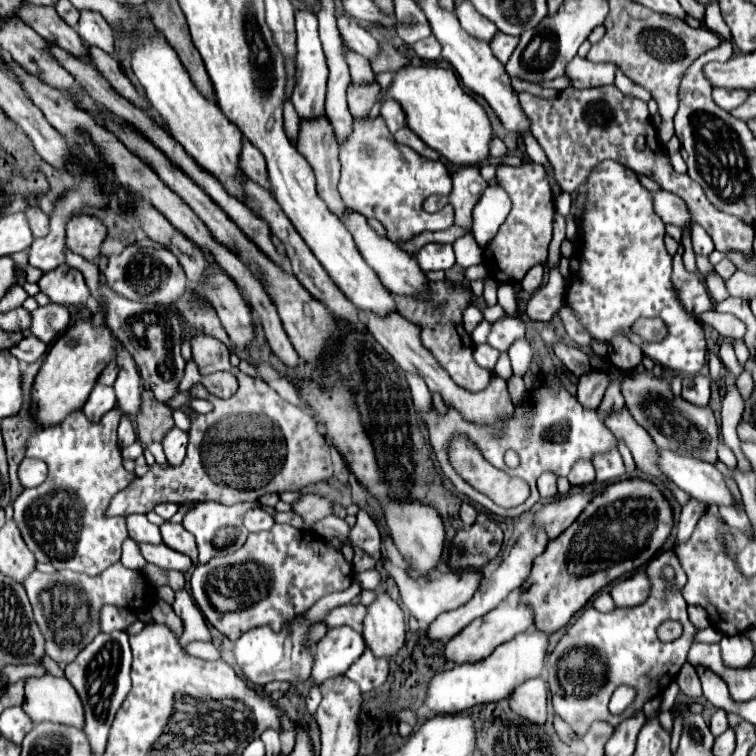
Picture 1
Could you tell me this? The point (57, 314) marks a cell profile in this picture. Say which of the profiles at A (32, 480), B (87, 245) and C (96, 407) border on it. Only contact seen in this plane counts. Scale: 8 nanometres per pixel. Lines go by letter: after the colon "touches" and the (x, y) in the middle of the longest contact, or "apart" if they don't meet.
A: apart
B: apart
C: apart

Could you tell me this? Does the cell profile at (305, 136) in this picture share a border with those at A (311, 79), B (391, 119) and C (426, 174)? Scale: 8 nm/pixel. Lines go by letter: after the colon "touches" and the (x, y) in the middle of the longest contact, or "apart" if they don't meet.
A: touches (311, 118)
B: apart
C: touches (339, 178)

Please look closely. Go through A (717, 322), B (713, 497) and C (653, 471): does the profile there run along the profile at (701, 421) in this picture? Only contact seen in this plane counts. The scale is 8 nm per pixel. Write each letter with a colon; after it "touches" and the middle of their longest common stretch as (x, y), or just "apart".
A: apart
B: touches (687, 455)
C: touches (641, 426)

